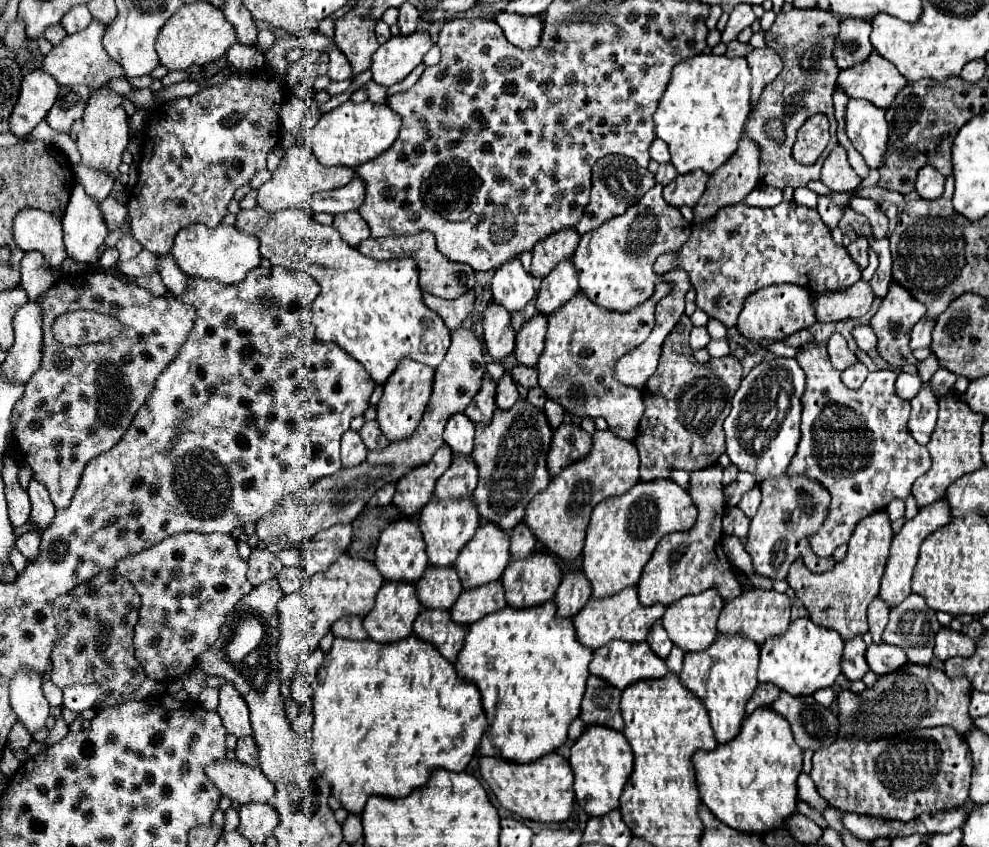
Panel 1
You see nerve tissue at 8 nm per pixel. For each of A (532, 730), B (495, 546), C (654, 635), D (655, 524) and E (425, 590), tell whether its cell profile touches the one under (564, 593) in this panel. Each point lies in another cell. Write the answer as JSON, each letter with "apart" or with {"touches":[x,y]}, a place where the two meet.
{"A":{"touches":[556,610]},"B":"apart","C":"apart","D":{"touches":[589,581]},"E":"apart"}

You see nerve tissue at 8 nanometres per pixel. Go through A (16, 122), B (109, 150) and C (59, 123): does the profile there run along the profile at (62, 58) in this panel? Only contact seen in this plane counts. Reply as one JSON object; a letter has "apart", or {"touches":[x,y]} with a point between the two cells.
{"A":{"touches":[50,75]},"B":{"touches":[99,87]},"C":{"touches":[76,84]}}

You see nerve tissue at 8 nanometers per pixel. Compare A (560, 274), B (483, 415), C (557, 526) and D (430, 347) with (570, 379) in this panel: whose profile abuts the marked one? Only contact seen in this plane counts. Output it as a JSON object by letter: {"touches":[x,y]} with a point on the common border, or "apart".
{"A":{"touches":[563,304]},"B":"apart","C":{"touches":[619,436]},"D":"apart"}

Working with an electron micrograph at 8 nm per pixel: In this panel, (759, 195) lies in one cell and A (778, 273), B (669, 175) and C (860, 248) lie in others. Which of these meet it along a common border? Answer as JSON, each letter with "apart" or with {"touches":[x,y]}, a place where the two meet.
{"A":{"touches":[761,206]},"B":"apart","C":"apart"}

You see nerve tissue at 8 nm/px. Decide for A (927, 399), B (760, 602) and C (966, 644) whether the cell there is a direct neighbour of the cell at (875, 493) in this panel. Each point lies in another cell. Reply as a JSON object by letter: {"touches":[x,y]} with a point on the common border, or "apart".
{"A":{"touches":[909,429]},"B":"apart","C":"apart"}

